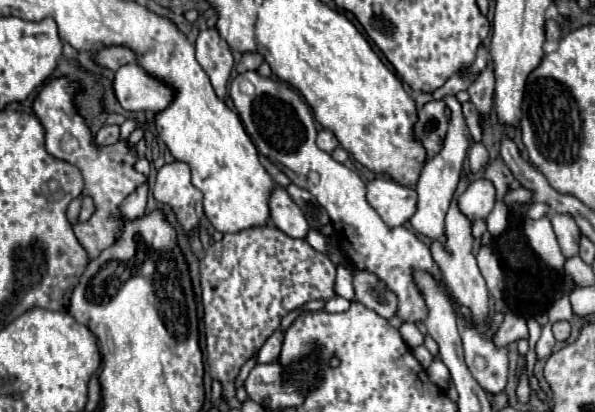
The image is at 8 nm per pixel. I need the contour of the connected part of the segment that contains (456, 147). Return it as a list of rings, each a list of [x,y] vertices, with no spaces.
[[[446,95],[444,103],[450,109],[448,135],[444,139],[444,147],[440,149],[440,153],[434,155],[430,161],[426,161],[426,165],[424,165],[424,169],[420,173],[420,179],[418,179],[418,185],[416,185],[418,209],[410,219],[412,227],[420,235],[426,235],[426,237],[430,237],[434,241],[444,241],[444,215],[446,215],[446,209],[448,209],[448,205],[450,205],[450,201],[454,197],[454,189],[458,185],[458,177],[460,177],[462,167],[464,167],[464,157],[466,157],[466,151],[468,151],[468,147],[472,143],[472,135],[468,131],[466,121],[464,121],[462,105],[458,103],[458,99],[454,95]]]

